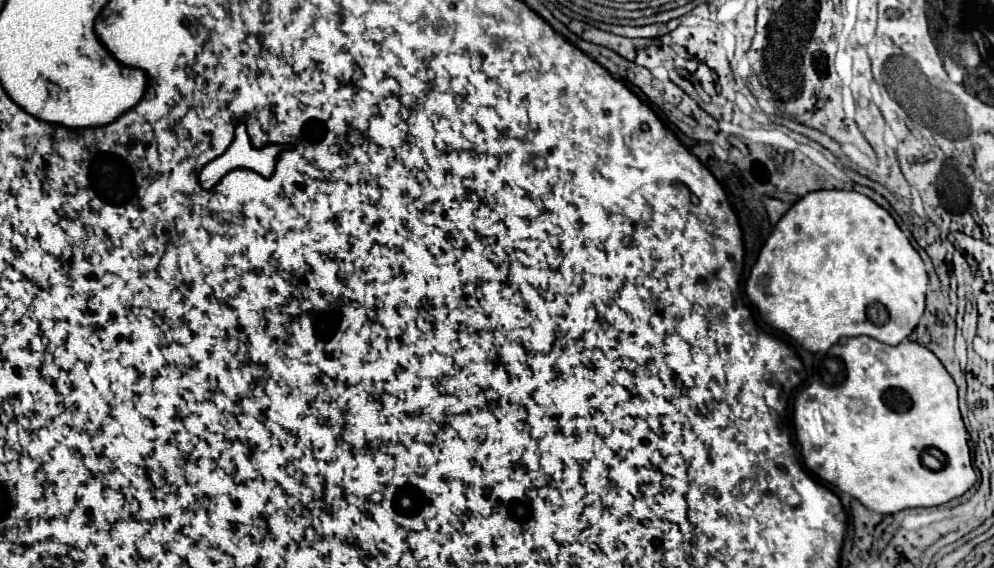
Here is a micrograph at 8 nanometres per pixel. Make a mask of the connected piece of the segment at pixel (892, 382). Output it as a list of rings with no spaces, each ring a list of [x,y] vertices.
[[[859,335],[859,337],[843,337],[839,343],[835,343],[829,351],[815,355],[815,371],[813,371],[813,383],[795,397],[793,407],[793,421],[795,421],[795,435],[801,447],[803,463],[805,467],[817,475],[819,479],[837,485],[841,491],[849,493],[851,497],[859,499],[867,509],[875,513],[897,513],[907,507],[931,507],[931,505],[943,505],[959,495],[963,495],[969,487],[973,487],[977,475],[971,467],[971,449],[969,449],[969,433],[963,425],[959,403],[957,403],[957,385],[953,383],[953,377],[947,373],[943,363],[931,353],[927,347],[913,343],[913,341],[901,341],[899,345],[891,347],[881,341],[875,341],[871,337]]]

